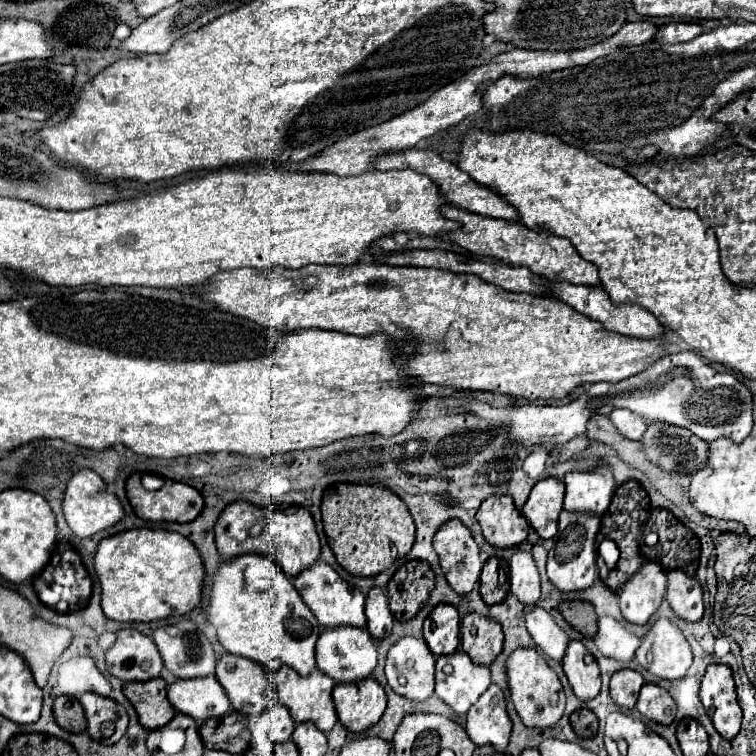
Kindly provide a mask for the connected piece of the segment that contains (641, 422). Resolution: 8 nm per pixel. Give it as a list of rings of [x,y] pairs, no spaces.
[[[615,409],[609,417],[617,425],[617,429],[625,437],[631,437],[633,441],[639,441],[643,437],[643,433],[647,431],[647,427],[649,427],[649,423],[643,417],[639,417],[637,413],[633,413],[629,409]]]

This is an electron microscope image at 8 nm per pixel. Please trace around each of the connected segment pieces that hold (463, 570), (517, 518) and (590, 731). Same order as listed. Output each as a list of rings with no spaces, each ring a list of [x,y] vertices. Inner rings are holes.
[[[449,519],[435,533],[433,547],[449,585],[461,595],[469,593],[477,585],[483,567],[471,531],[459,519]]]
[[[511,495],[487,497],[477,511],[477,521],[491,545],[515,547],[527,539],[529,523],[517,511]]]
[[[579,709],[571,715],[571,725],[579,737],[595,737],[597,717],[591,709]]]

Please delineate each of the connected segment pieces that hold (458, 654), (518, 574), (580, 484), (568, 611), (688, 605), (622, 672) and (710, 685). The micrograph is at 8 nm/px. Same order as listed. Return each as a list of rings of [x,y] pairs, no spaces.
[[[457,649],[451,655],[437,657],[435,681],[435,693],[457,713],[465,715],[481,693],[487,691],[491,677],[489,667],[469,661],[469,655]]]
[[[515,551],[509,563],[511,593],[525,605],[535,605],[541,595],[539,571],[529,551]]]
[[[599,463],[595,471],[569,471],[565,475],[565,509],[569,511],[593,511],[603,515],[611,503],[615,491],[615,479],[605,463]]]
[[[561,601],[559,611],[585,637],[591,637],[597,631],[597,615],[595,615],[595,607],[591,603],[587,603],[587,601]]]
[[[681,569],[667,573],[667,601],[673,611],[685,621],[699,621],[703,617],[701,583]]]
[[[619,669],[613,673],[611,677],[611,697],[613,701],[619,705],[619,707],[625,707],[625,709],[633,709],[635,703],[637,703],[637,695],[639,695],[639,689],[643,685],[643,677],[641,673],[633,671],[633,669]]]
[[[717,663],[709,665],[701,681],[699,697],[705,709],[711,711],[713,725],[721,737],[733,739],[741,729],[741,707],[737,703],[731,667]]]

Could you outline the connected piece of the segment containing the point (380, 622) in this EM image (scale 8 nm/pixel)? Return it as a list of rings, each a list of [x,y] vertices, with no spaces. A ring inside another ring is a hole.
[[[373,587],[367,593],[365,617],[367,617],[367,629],[375,639],[385,637],[385,633],[389,633],[389,629],[393,627],[393,615],[391,615],[385,591],[381,587]]]

